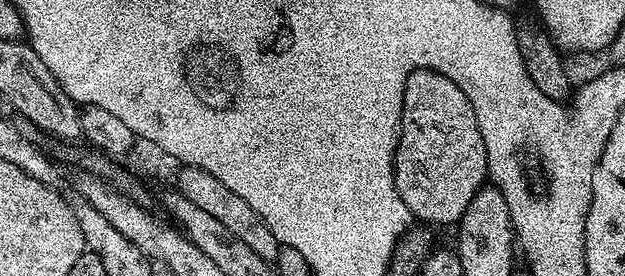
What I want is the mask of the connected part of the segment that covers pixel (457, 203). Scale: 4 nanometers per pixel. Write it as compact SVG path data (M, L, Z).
M432 68L415 70L403 90L401 137L393 154L393 173L399 198L426 225L456 225L471 198L486 183L487 150L471 102L451 78Z

